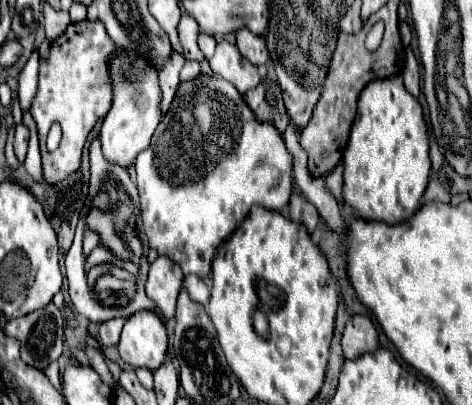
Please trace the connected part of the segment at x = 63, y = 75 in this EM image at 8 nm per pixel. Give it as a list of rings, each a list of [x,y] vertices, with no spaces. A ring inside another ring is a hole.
[[[85,19],[81,23],[71,23],[65,33],[51,45],[49,59],[41,61],[39,89],[31,105],[31,115],[39,129],[43,175],[47,183],[59,183],[79,169],[81,151],[89,131],[111,109],[111,87],[107,75],[107,59],[111,59],[111,55],[115,55],[115,43],[111,41],[103,23]],[[57,121],[63,127],[63,139],[59,149],[49,153],[45,139],[47,131]]]

